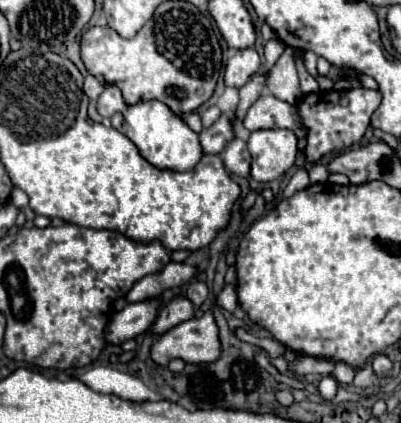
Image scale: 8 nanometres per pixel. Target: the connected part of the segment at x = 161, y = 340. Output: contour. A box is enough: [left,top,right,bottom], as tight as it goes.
[151,307,221,367]

